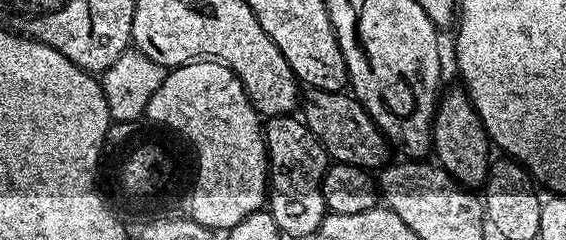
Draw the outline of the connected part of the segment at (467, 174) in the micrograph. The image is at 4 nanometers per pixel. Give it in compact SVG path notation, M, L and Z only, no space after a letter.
M457 88L441 97L436 108L436 120L432 123L432 150L435 161L443 166L461 186L483 187L489 174L488 160L490 139L484 131L480 114L473 108L471 100L463 89Z

